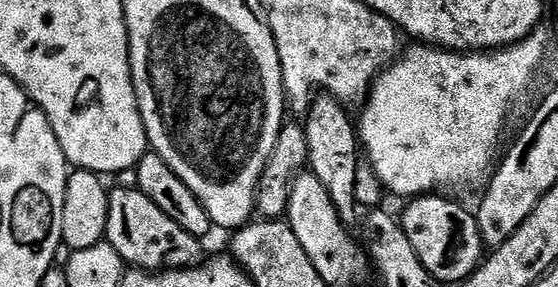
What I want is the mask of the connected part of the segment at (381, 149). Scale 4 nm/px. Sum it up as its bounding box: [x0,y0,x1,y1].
[360,45,518,197]

